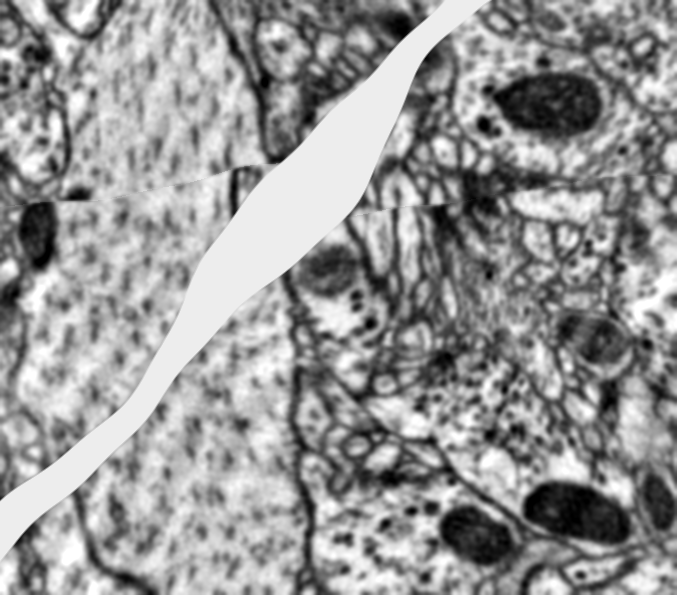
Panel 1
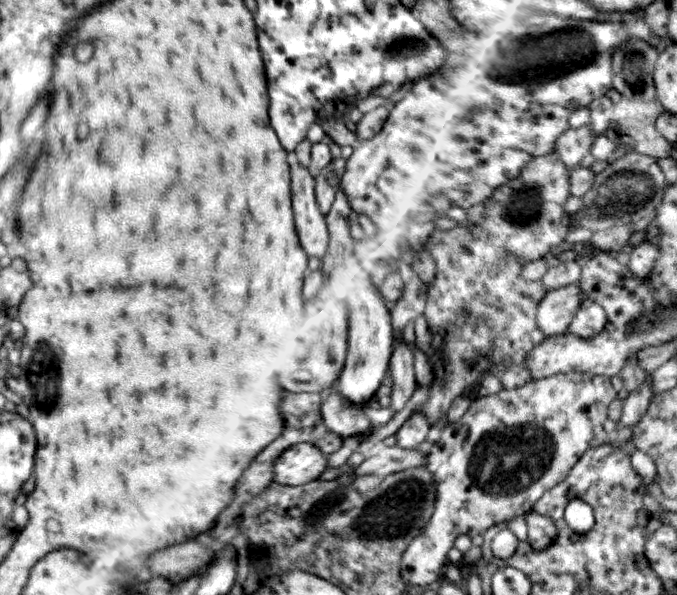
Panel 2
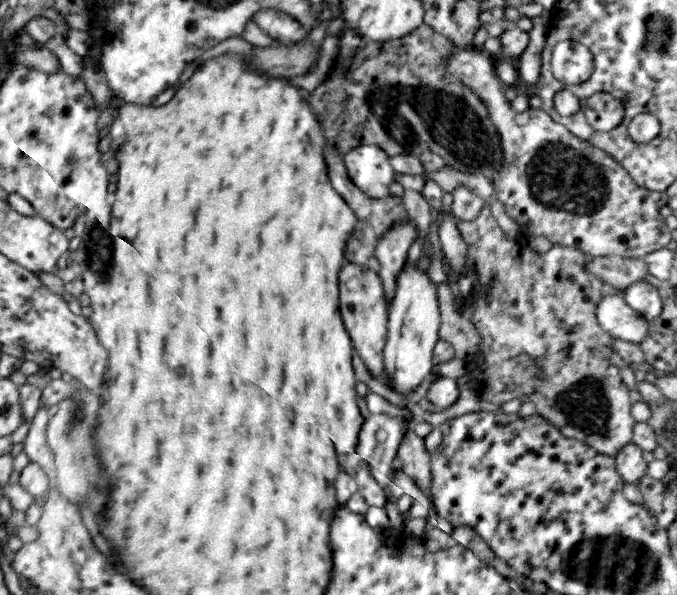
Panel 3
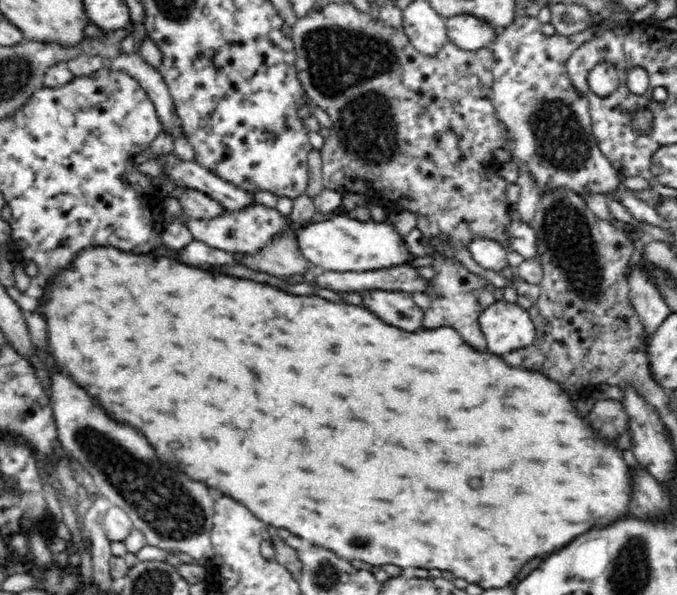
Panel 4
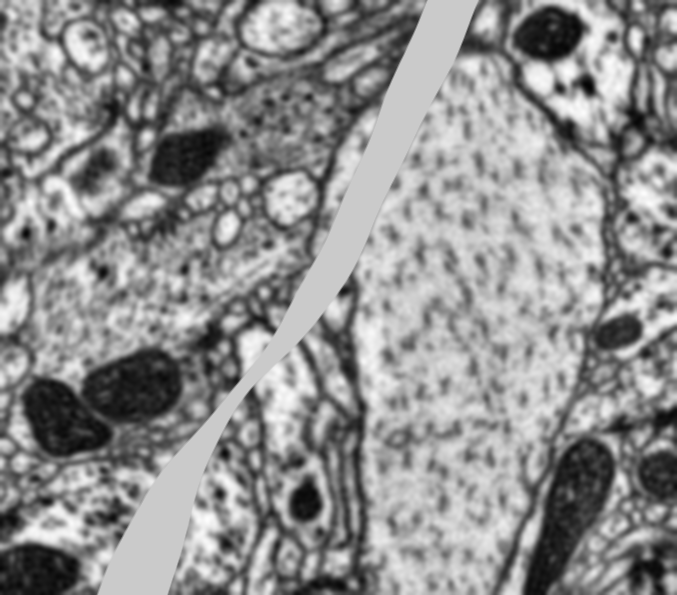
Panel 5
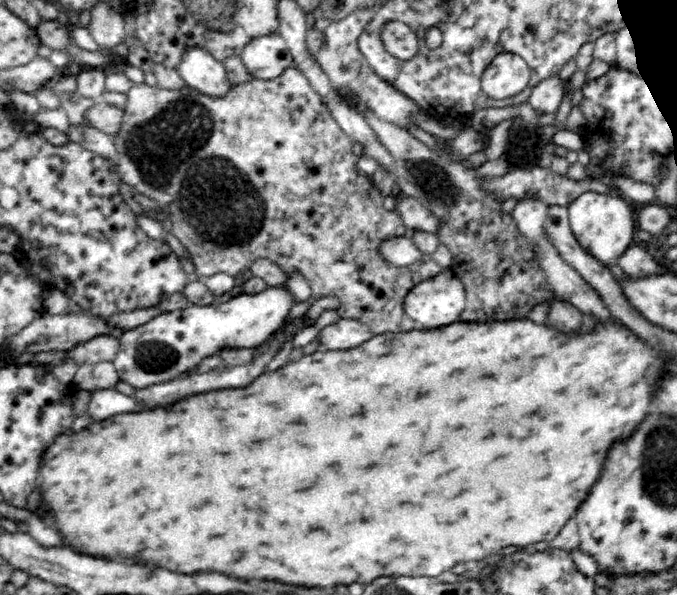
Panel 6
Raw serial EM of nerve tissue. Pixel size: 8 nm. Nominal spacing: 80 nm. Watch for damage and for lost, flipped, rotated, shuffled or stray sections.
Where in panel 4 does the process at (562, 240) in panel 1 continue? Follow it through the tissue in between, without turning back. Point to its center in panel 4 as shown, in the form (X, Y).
(468, 35)

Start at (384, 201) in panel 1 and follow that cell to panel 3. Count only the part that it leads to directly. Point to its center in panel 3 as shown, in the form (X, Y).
(412, 321)

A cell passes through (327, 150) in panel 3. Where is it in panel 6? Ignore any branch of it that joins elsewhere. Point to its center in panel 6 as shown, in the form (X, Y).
(264, 173)

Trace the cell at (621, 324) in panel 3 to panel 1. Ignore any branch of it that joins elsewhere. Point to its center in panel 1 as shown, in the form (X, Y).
(537, 240)

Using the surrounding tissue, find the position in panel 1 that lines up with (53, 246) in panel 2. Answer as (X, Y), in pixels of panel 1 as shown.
(55, 358)

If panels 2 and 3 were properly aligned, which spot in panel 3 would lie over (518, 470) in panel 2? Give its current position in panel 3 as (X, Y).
(574, 170)

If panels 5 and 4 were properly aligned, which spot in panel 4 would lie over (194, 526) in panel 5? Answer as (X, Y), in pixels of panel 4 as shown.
(245, 107)

